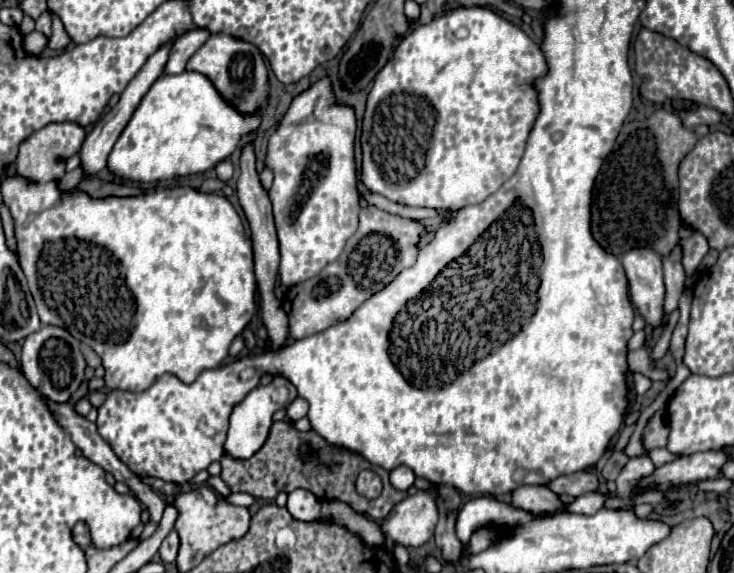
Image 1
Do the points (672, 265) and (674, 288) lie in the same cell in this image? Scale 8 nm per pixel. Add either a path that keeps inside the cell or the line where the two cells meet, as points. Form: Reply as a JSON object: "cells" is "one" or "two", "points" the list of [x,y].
{"cells":"one","points":[[670,276]]}

